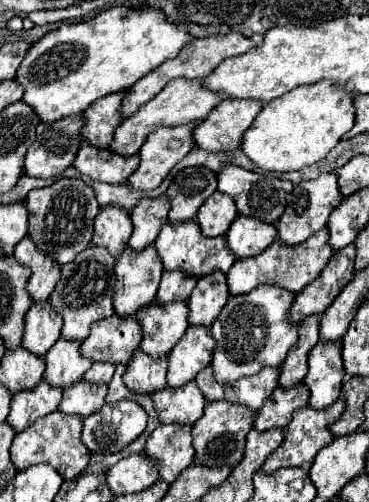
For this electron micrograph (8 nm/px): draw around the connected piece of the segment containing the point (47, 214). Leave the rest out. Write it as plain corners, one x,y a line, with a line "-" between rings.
60,178
52,186
32,190
26,198
30,212
28,236
34,240
40,252
48,254
58,264
72,262
82,250
90,246
94,218
100,212
94,190
82,178

